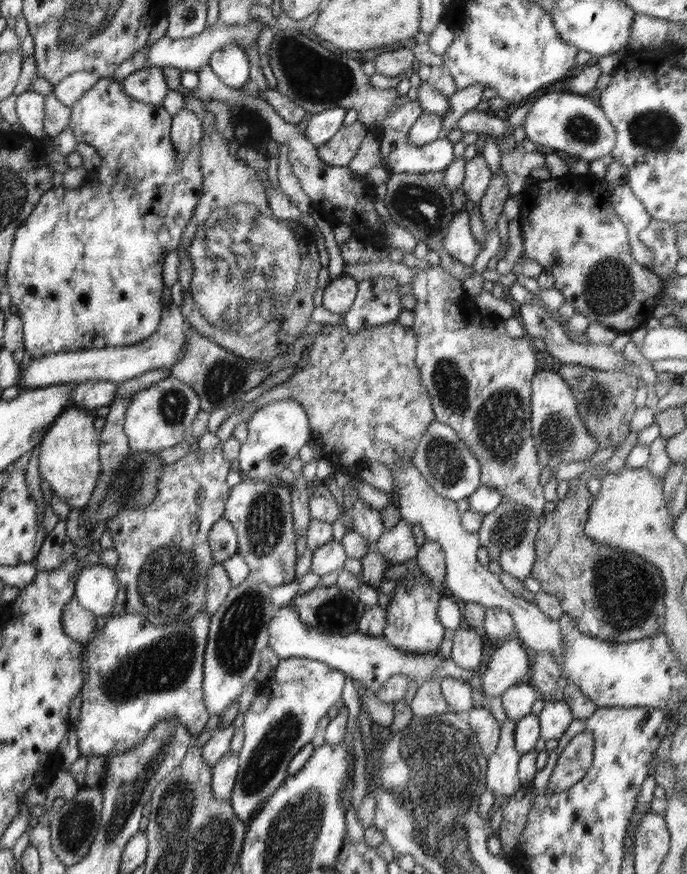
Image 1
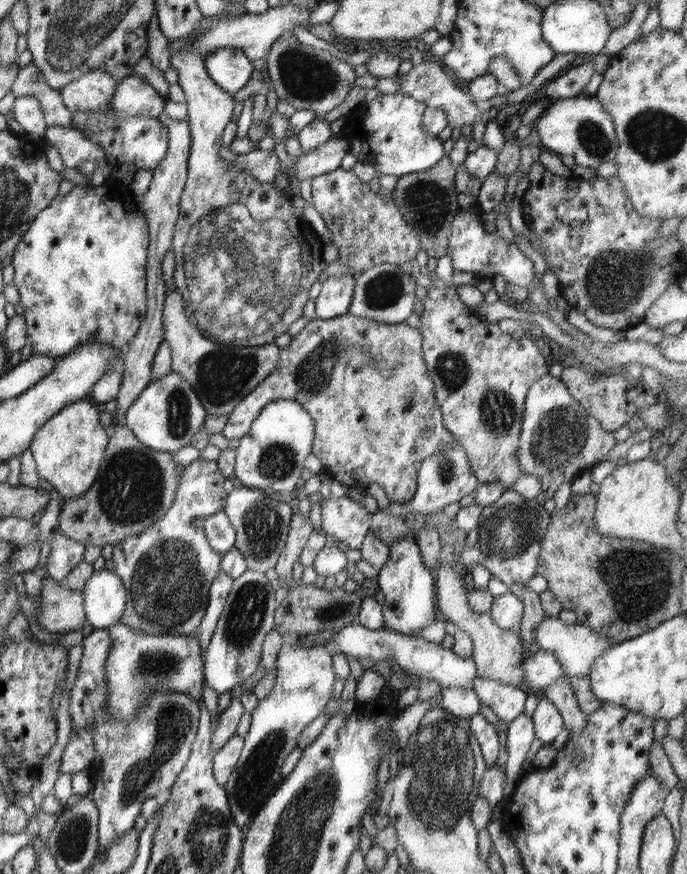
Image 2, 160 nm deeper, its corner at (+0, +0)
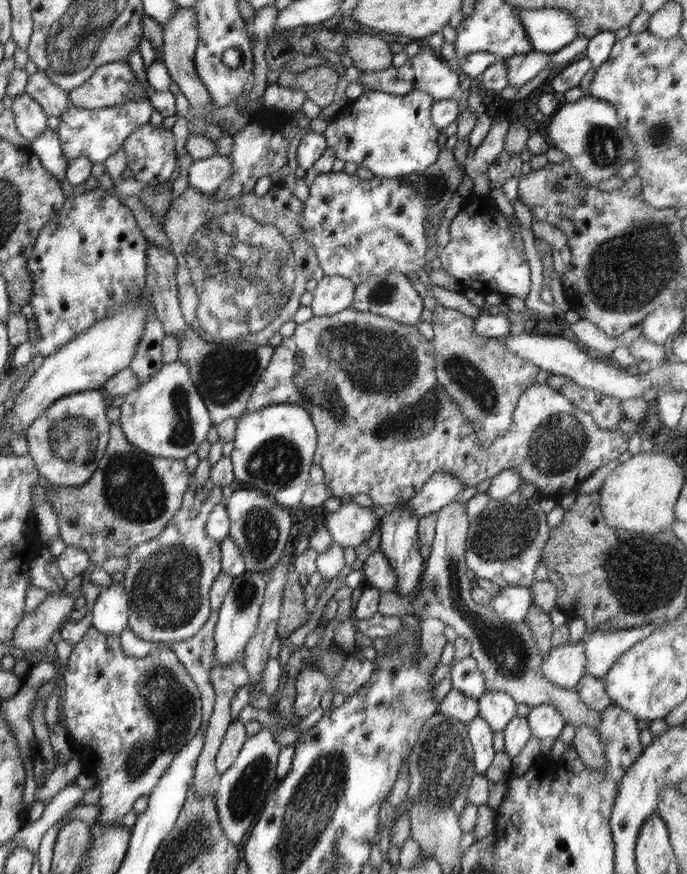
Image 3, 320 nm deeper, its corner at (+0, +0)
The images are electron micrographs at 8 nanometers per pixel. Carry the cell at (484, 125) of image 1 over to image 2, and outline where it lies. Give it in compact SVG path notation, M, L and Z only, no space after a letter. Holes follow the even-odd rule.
M426 57L418 66L413 66L405 76L397 77L396 81L399 82L402 93L426 104L427 108L440 108L446 114L448 124L452 128L473 125L476 121L483 123L482 113L472 100L473 96L465 90L464 85L446 74L446 68L441 62L431 62L430 58Z

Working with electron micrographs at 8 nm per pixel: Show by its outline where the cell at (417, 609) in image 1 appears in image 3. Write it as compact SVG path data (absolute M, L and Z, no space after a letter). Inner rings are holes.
M398 507L388 509L387 514L379 520L379 550L382 551L395 570L396 578L398 578L398 583L396 583L398 596L410 596L410 594L418 592L418 584L422 578L425 558L419 551L418 520L419 518L410 514L409 510Z

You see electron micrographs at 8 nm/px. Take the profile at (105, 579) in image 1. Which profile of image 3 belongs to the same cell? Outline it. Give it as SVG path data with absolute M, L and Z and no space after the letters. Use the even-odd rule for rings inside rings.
M111 584L102 590L92 608L91 626L106 635L120 636L128 628L129 597L123 585Z

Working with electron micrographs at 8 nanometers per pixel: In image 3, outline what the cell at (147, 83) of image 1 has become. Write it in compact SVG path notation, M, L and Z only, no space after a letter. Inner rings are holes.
M143 96L136 101L130 101L116 107L94 108L86 110L70 106L59 117L59 125L55 128L62 143L62 152L65 161L70 163L79 156L85 156L92 164L106 162L115 152L118 152L125 140L138 127L150 123L154 108L148 98Z

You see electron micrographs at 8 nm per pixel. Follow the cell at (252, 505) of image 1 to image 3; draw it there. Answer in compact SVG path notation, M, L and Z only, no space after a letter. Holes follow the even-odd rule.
M247 487L236 490L224 503L230 518L230 537L240 547L247 570L269 572L293 541L295 532L291 529L290 512L269 494Z

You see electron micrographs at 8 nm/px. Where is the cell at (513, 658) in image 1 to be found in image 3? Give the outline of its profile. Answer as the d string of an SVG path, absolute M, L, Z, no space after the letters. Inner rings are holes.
M574 643L573 645L552 647L548 656L543 659L541 669L544 676L548 677L548 680L551 680L554 684L568 690L574 690L581 682L581 678L587 675L586 663L585 646L582 643Z

